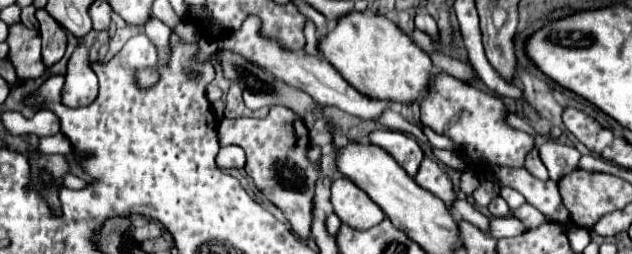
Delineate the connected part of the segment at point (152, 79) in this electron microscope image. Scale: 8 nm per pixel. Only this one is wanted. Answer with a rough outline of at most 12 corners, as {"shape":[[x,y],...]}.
{"shape":[[134,70],[138,86],[158,82],[158,70]]}

